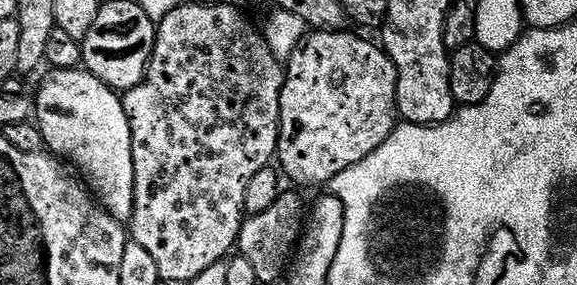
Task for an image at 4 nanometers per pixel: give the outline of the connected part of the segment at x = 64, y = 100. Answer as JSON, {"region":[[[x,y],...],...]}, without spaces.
{"region":[[[55,69],[50,73],[51,88],[39,99],[37,119],[44,144],[56,156],[68,155],[100,187],[98,198],[114,219],[130,220],[135,204],[133,145],[131,120],[125,107],[123,111],[122,98],[86,69]]]}

